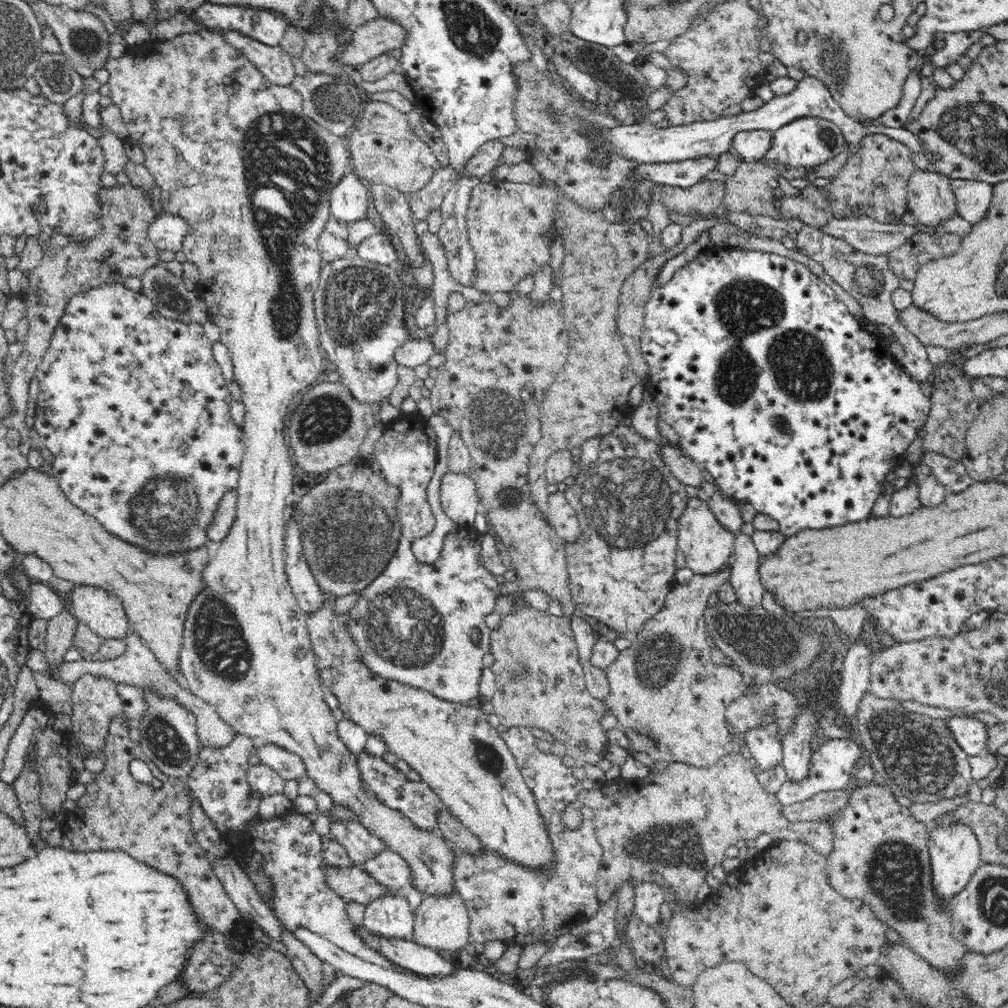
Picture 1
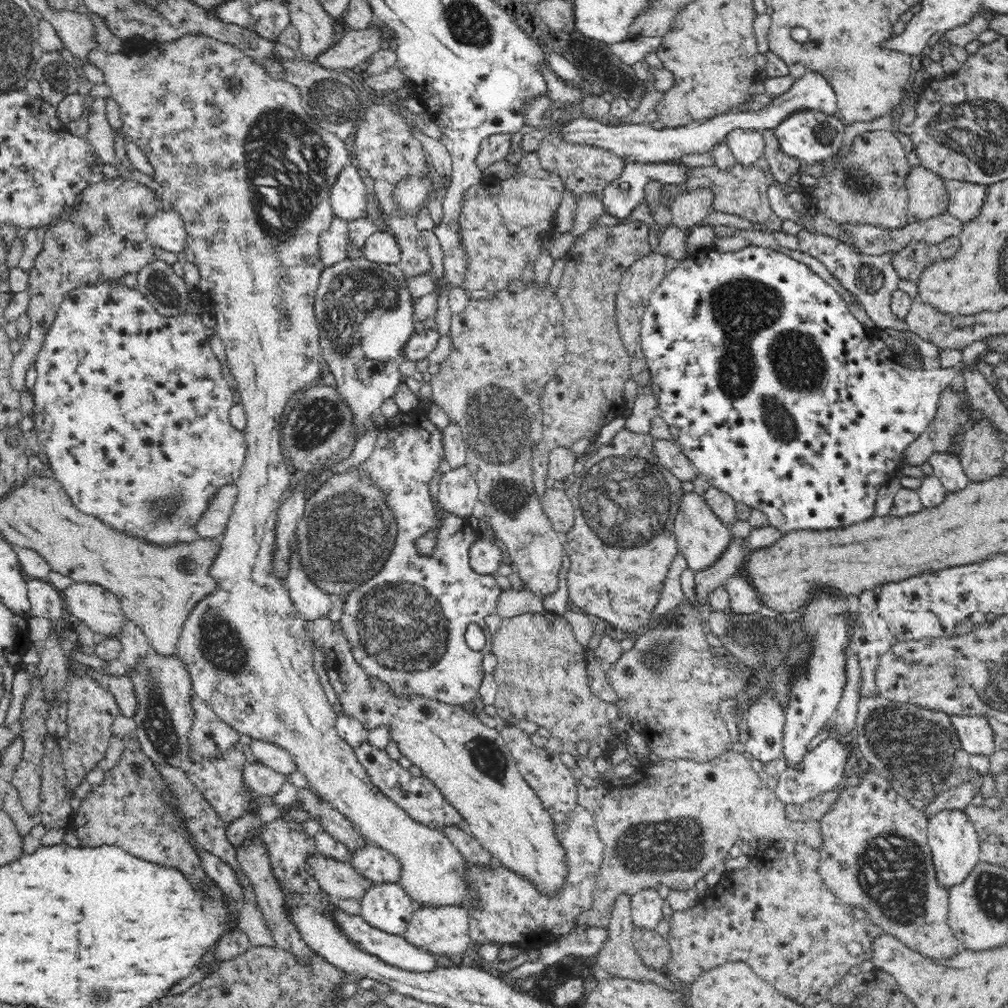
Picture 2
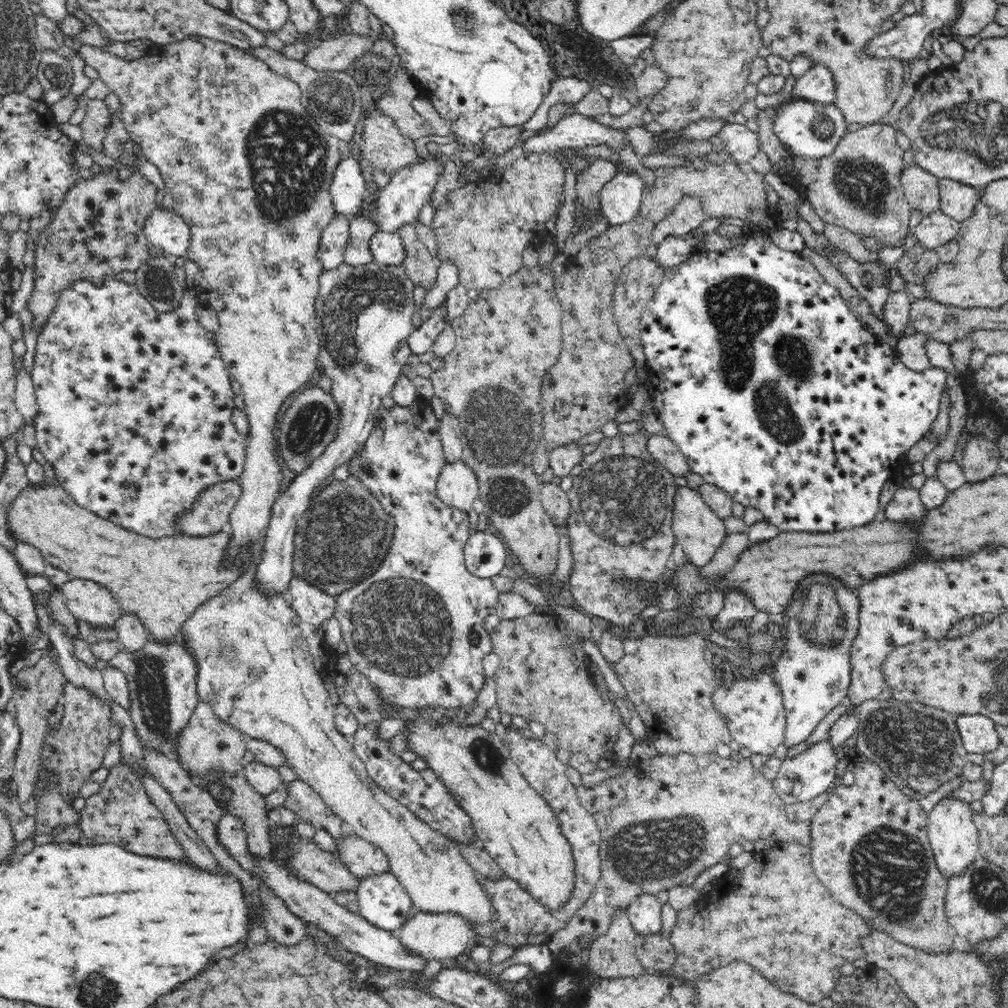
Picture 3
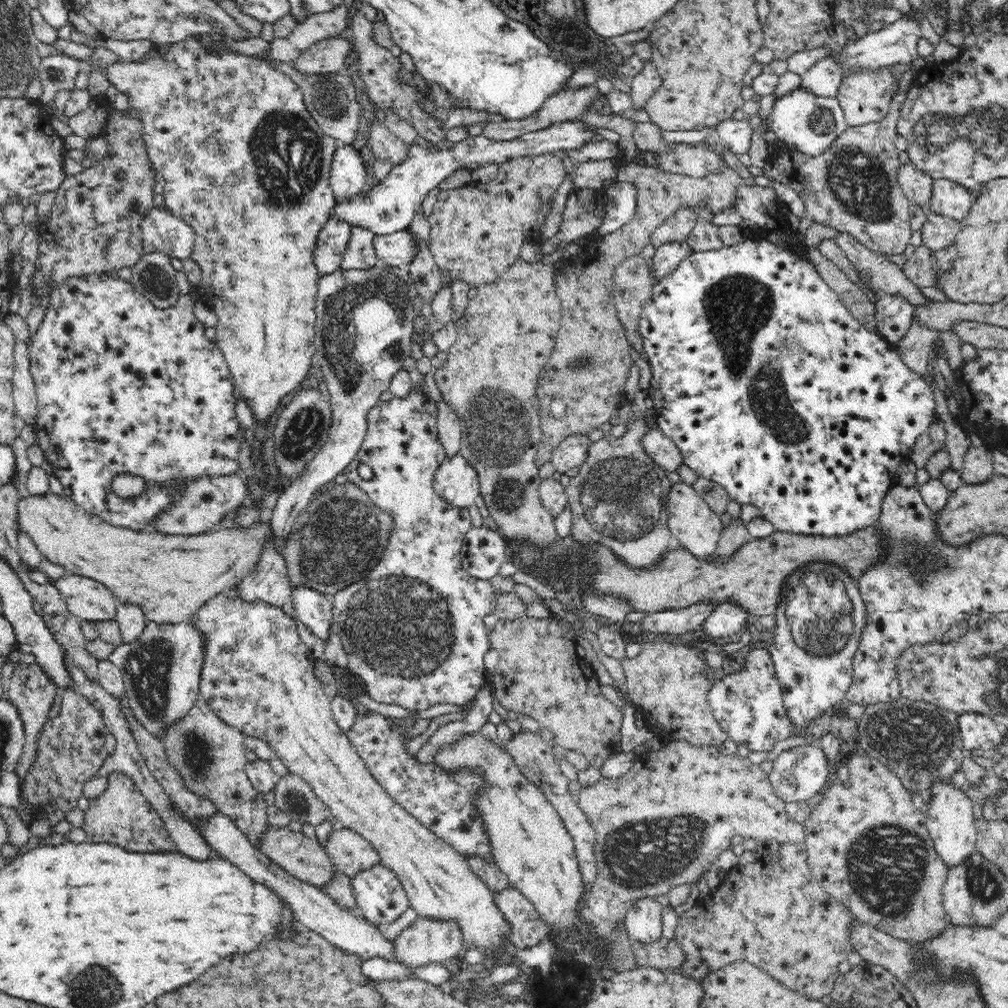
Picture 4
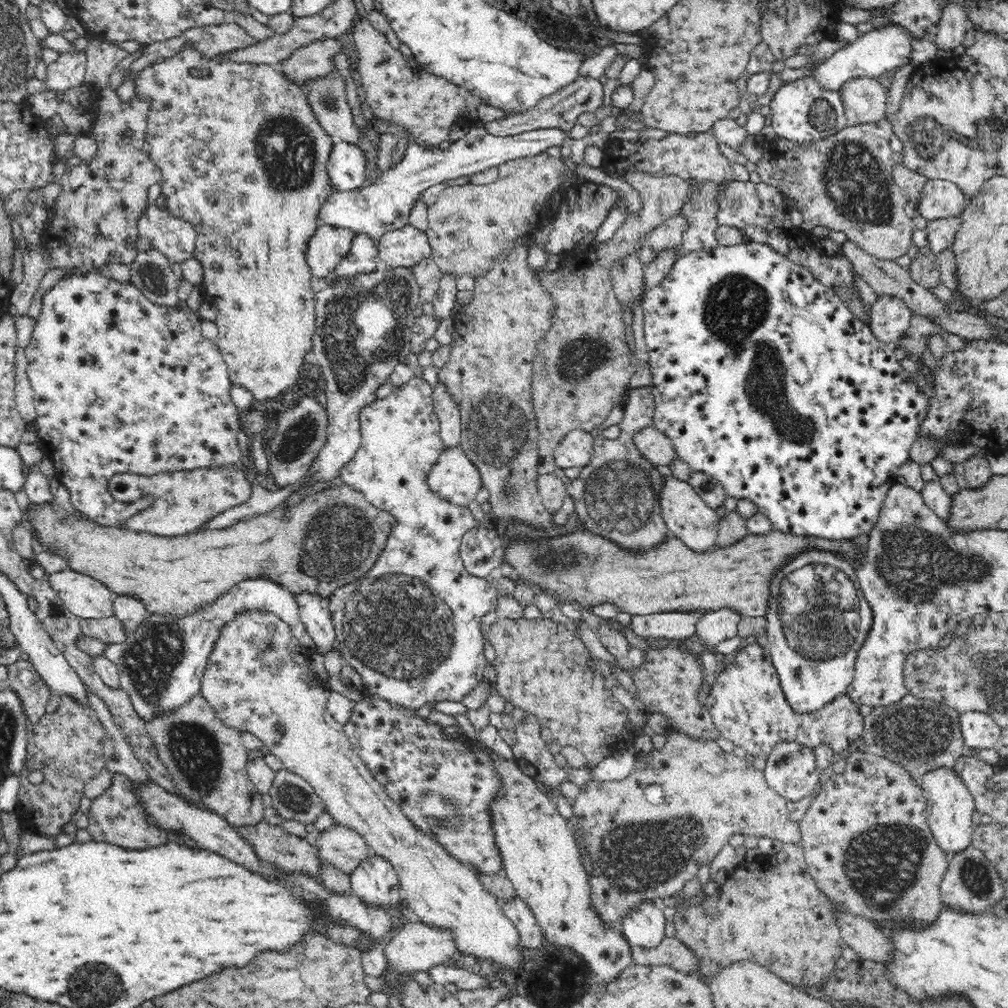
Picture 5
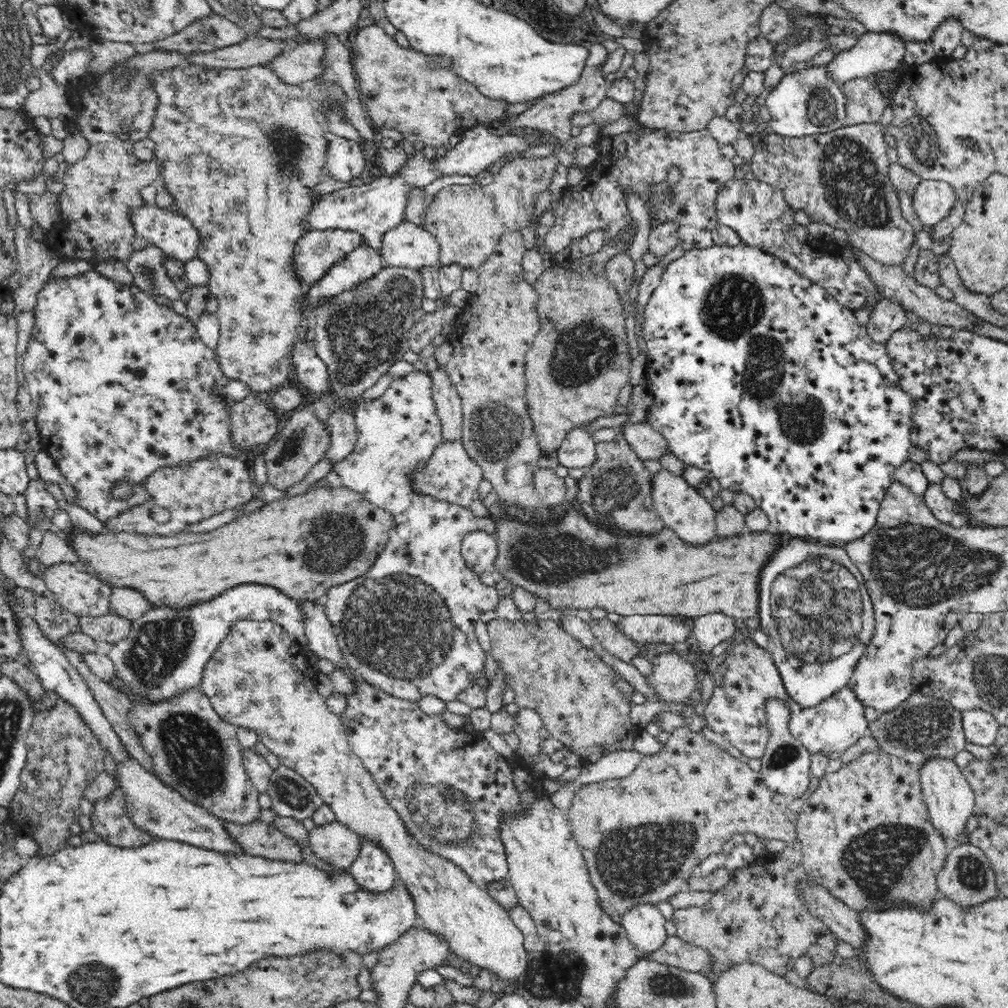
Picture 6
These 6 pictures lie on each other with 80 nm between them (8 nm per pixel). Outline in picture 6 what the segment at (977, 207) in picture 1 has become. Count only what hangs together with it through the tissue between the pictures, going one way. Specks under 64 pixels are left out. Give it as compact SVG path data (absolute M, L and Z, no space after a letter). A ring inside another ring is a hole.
M922 180L914 192L914 211L923 224L934 226L960 202L952 186L943 181Z

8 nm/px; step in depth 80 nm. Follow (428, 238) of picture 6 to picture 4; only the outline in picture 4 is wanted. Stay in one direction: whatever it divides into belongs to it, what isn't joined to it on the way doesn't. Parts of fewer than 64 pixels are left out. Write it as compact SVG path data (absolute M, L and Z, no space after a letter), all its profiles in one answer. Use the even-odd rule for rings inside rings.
M405 229L391 234L376 235L373 246L376 258L386 266L406 268L414 258L415 247L420 242L415 235Z

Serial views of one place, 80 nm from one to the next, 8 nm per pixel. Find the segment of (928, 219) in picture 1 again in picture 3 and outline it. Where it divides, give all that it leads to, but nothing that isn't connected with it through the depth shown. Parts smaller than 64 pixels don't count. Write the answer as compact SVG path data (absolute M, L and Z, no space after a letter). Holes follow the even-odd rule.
M907 166L902 171L902 187L907 203L913 210L919 211L922 218L930 216L932 212L940 209L940 185L939 179L930 172L918 167Z

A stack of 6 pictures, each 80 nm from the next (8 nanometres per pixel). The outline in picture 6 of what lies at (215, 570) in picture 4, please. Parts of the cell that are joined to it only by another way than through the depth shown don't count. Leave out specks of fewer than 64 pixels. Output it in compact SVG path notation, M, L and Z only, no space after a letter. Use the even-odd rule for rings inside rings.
M342 485L334 488L332 486L317 487L309 490L306 494L298 495L290 498L282 498L264 505L260 510L254 511L249 515L240 516L236 519L230 519L228 524L212 530L212 532L194 533L190 530L179 532L175 535L158 536L149 534L138 534L128 532L110 532L103 530L98 533L90 533L82 530L83 528L71 526L69 529L65 528L64 533L68 535L68 541L78 557L78 562L82 563L83 570L94 575L103 582L106 582L110 587L124 587L130 588L142 593L146 600L150 602L151 608L168 607L170 609L185 609L192 605L197 605L201 602L209 601L222 594L225 590L246 584L246 582L258 582L266 586L273 586L281 590L284 594L290 595L290 598L298 599L301 602L304 600L323 600L328 589L334 588L336 585L343 585L345 582L350 582L355 578L361 577L374 564L378 555L384 550L389 537L393 535L393 528L395 525L394 515L383 508L373 505L368 502L362 494L354 490L346 488Z

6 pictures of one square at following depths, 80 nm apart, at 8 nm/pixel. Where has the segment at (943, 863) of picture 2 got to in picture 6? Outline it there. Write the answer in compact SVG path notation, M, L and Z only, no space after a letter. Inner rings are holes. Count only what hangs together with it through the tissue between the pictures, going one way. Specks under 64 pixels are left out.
M932 759L919 768L919 779L928 818L934 829L950 847L966 843L968 835L966 821L973 814L975 795L961 769L953 759Z

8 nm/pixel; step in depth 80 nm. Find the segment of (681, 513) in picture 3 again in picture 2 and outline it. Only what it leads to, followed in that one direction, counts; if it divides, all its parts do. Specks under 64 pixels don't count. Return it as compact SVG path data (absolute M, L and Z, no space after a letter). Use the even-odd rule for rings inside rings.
M694 491L684 493L675 516L673 529L677 538L679 557L687 563L688 568L695 572L712 567L720 557L724 556L734 538L731 528L714 514L705 498Z

